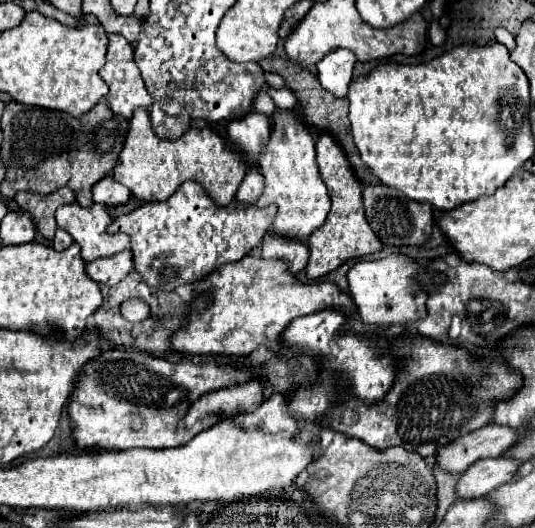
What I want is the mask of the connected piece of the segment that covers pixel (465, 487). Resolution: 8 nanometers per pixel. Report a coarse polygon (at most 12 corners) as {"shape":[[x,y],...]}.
{"shape":[[479,459],[457,481],[457,499],[481,499],[511,481],[519,461]]}

